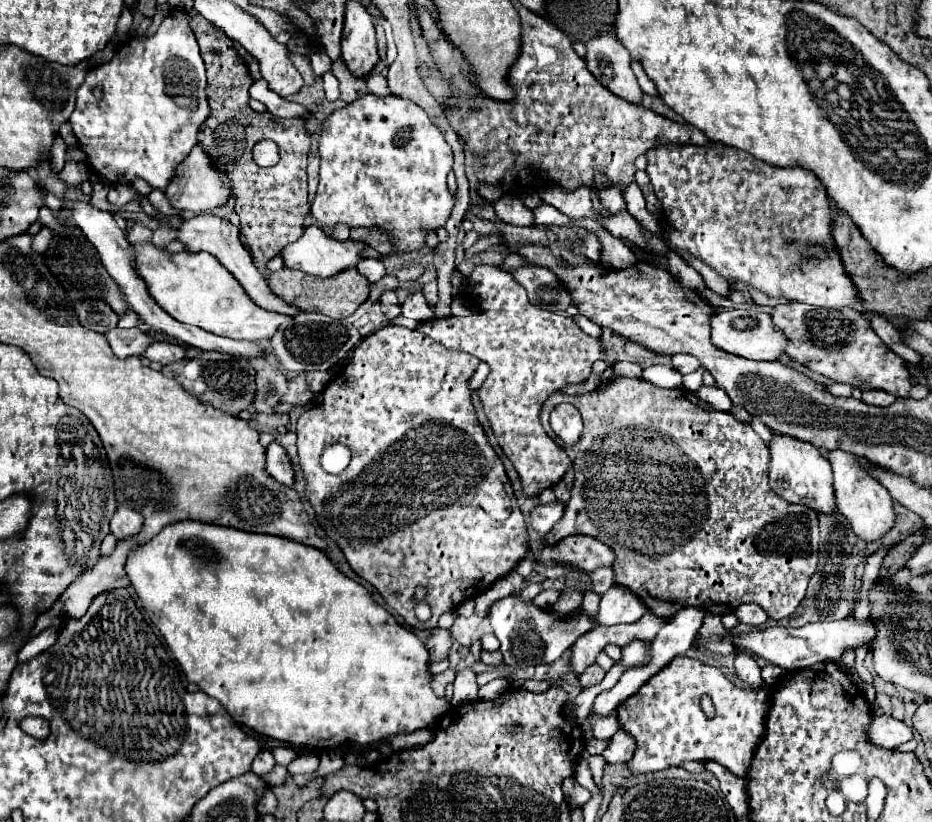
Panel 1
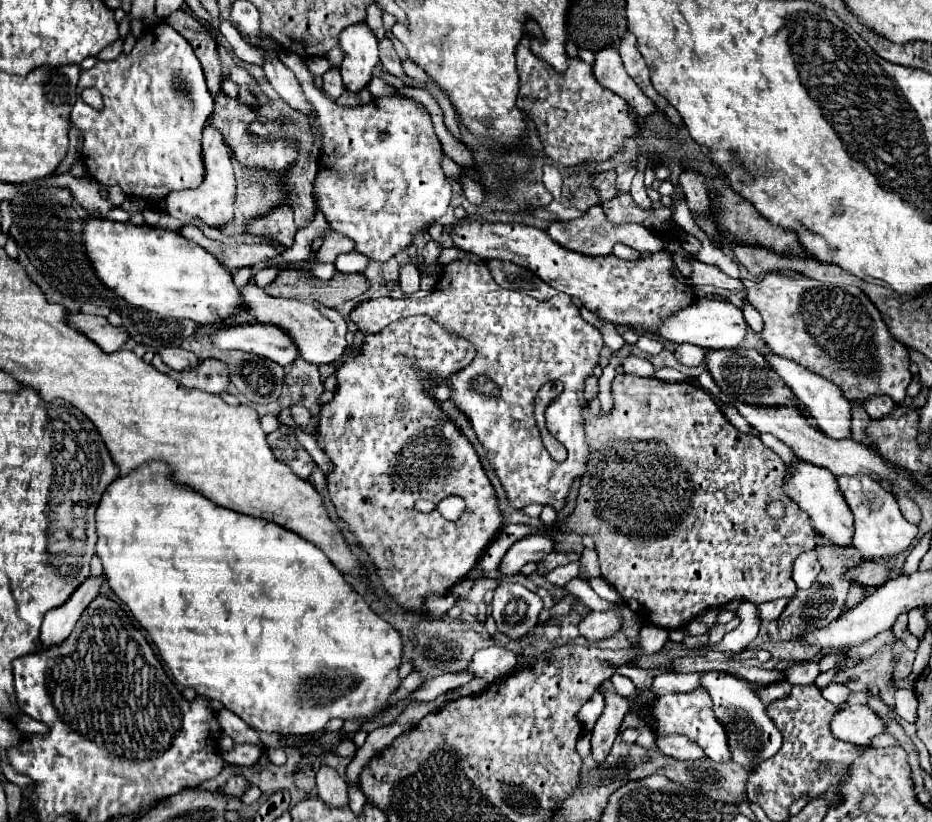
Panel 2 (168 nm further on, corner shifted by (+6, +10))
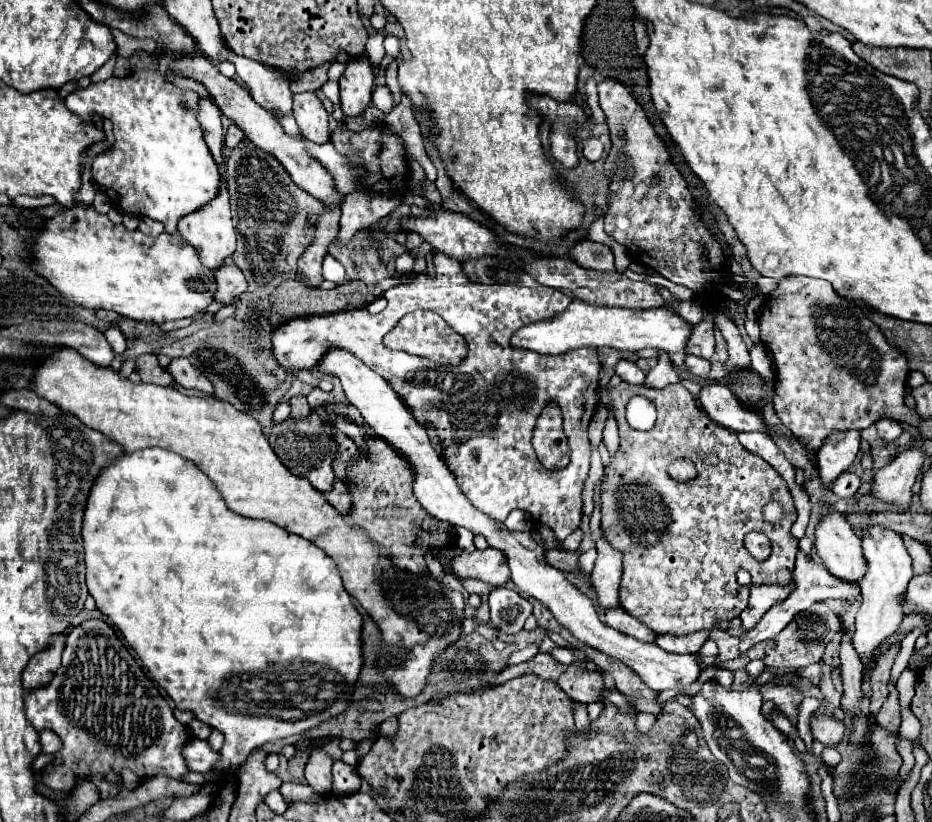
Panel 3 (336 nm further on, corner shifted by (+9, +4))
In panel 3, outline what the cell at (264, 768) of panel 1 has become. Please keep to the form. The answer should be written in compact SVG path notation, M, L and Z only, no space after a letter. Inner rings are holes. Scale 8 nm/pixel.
M192 739L188 745L186 745L186 761L188 761L188 767L192 771L212 771L212 769L218 769L220 761L222 761L222 755L220 751L214 751L210 747L208 741L202 741L202 739Z

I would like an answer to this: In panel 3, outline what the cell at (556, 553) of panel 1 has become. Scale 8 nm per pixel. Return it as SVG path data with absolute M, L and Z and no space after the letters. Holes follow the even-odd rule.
M486 549L486 551L474 551L474 553L458 553L454 555L452 563L454 575L458 579L480 579L494 587L508 585L510 583L510 567L506 561L504 551L498 549Z

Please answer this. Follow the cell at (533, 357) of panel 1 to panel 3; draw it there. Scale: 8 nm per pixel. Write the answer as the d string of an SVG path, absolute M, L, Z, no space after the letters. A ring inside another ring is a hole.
M442 253L432 255L436 265L436 277L430 279L426 273L420 273L410 279L410 283L402 283L398 287L388 289L388 307L378 313L370 315L366 307L350 309L342 313L332 315L320 315L320 317L306 317L306 319L292 319L282 323L280 327L272 329L270 341L272 341L272 355L276 363L284 369L298 371L298 369L312 369L318 359L326 353L330 347L342 347L350 353L354 353L362 363L370 365L378 375L382 375L390 387L398 393L398 397L404 401L404 405L412 411L414 419L420 421L420 425L434 423L438 429L438 437L444 443L444 453L450 471L460 479L462 493L470 499L470 503L480 509L482 513L490 515L492 519L504 519L512 509L522 509L532 515L534 523L548 525L558 541L566 539L576 527L580 525L580 513L582 513L582 499L580 491L584 485L584 479L590 469L590 439L588 426L598 405L598 373L600 373L600 359L596 353L596 347L582 347L578 351L566 351L562 355L538 355L536 351L514 347L512 335L522 329L524 325L552 319L554 315L566 311L570 305L570 297L558 289L550 287L518 287L518 285L480 285L466 279L464 269L460 267L460 261L450 259ZM416 309L428 309L440 315L454 331L460 333L468 341L468 359L456 367L442 367L428 361L418 361L418 357L402 359L400 351L392 351L382 347L382 337L390 329L396 327L396 323ZM480 397L486 399L490 407L480 407ZM548 401L556 401L560 405L563 426L568 443L570 443L570 465L562 471L548 471L538 461L534 447L532 447L532 429L536 423L536 417L540 415L542 407Z

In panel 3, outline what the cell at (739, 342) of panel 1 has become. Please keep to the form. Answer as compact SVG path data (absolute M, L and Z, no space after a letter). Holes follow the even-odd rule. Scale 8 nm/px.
M572 301L570 307L562 313L556 315L554 319L542 321L542 323L534 323L534 325L526 325L520 331L516 331L514 335L514 343L538 353L546 353L546 355L558 355L570 349L578 349L578 347L614 347L620 351L640 351L640 349L658 349L658 351L666 351L666 353L686 353L688 351L688 341L692 337L692 325L682 319L680 315L676 315L674 311L668 309L654 309L654 311L630 311L630 309L620 309L620 307L590 307L588 303L582 301Z

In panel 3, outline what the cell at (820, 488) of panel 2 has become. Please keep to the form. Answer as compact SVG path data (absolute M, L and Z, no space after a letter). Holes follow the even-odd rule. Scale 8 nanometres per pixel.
M820 503L820 513L822 519L816 527L816 539L814 539L814 547L820 555L820 559L824 561L826 569L838 577L838 579L850 579L850 581L860 581L862 579L862 571L866 569L866 561L862 561L862 545L860 545L860 537L854 533L852 525L848 523L846 515L840 513L838 509L832 509L832 505L828 503Z

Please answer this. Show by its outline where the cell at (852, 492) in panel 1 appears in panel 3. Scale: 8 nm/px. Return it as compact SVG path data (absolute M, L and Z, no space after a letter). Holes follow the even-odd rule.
M870 525L862 527L862 551L866 559L866 573L860 579L862 589L862 607L856 615L856 631L854 631L854 649L858 651L864 665L874 665L874 651L878 645L882 645L902 623L902 607L898 603L898 597L902 591L906 591L906 583L912 579L912 559L906 551L902 535L896 531L890 531L888 527Z

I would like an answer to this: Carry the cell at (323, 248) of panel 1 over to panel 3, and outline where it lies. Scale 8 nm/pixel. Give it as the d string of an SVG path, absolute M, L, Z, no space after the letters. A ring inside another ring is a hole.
M232 261L222 263L214 271L214 277L216 277L216 283L218 283L216 301L222 301L224 305L230 305L234 295L240 295L248 289L248 281L244 277L244 271L238 265L234 265Z

